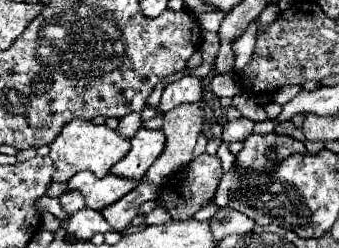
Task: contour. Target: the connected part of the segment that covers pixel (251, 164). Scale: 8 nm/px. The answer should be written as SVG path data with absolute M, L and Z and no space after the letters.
M275 132L271 134L251 134L243 142L243 150L235 158L235 166L247 172L263 170L271 172L279 166L281 160L295 152L305 152L305 144L299 140L293 140L291 136L279 136Z

